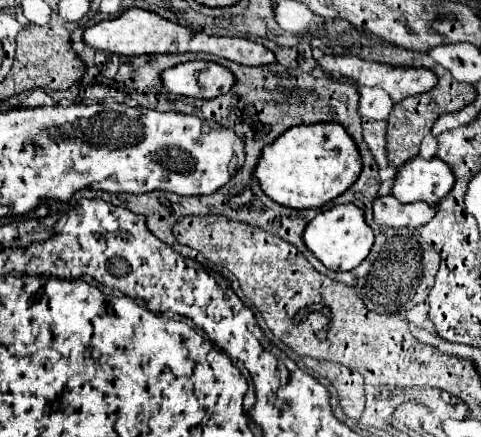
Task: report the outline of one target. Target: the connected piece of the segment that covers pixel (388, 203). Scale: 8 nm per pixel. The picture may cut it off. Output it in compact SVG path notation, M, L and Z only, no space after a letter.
M392 195L378 197L374 203L374 219L384 227L420 227L436 215L436 207L424 201L400 203Z

